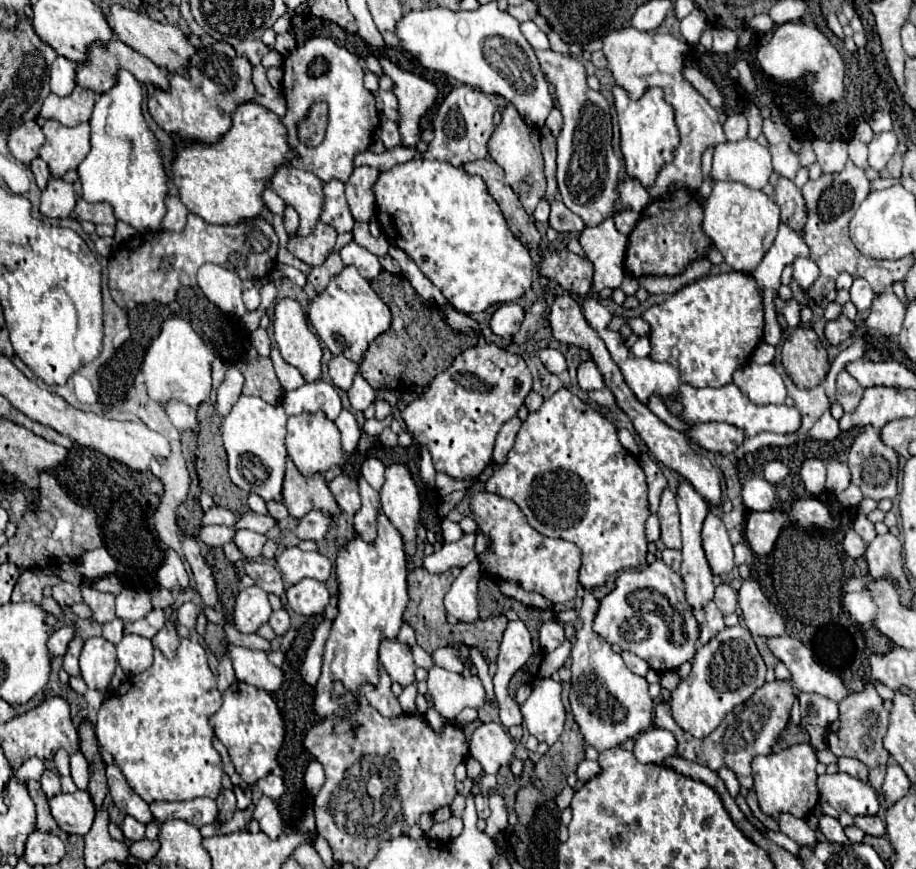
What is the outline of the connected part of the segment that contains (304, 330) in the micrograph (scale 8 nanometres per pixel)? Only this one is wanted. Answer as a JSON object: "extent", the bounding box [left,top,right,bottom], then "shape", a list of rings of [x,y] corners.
{"extent":[274,299,322,383],"shape":[[[284,299],[278,301],[274,307],[274,341],[278,345],[278,351],[282,355],[282,359],[290,365],[294,365],[302,377],[306,379],[306,383],[314,383],[320,379],[320,365],[322,365],[322,347],[318,337],[310,331],[308,327],[308,319],[306,313],[302,311],[302,305],[294,299]]]}

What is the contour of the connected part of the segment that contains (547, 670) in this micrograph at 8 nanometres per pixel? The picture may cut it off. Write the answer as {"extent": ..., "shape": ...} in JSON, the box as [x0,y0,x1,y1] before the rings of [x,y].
{"extent":[540,641,570,677],"shape":[[[566,641],[558,649],[554,649],[552,653],[546,655],[546,659],[544,659],[542,667],[540,667],[540,675],[542,677],[550,677],[554,671],[558,671],[564,665],[564,661],[566,661],[568,655],[570,655],[570,643]]]}

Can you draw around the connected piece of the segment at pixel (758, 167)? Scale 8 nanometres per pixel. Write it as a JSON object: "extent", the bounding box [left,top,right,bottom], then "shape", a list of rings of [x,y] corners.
{"extent":[698,139,772,201],"shape":[[[740,139],[740,141],[726,141],[716,145],[714,149],[714,165],[710,171],[710,177],[700,185],[698,189],[698,197],[702,201],[706,201],[706,197],[712,191],[712,185],[716,181],[742,181],[744,185],[752,187],[752,189],[762,189],[766,185],[766,181],[770,179],[772,173],[772,161],[770,161],[770,151],[768,147],[762,147],[756,139]]]}

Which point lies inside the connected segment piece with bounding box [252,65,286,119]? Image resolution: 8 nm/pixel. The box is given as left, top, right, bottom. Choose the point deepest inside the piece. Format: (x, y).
(265, 95)

